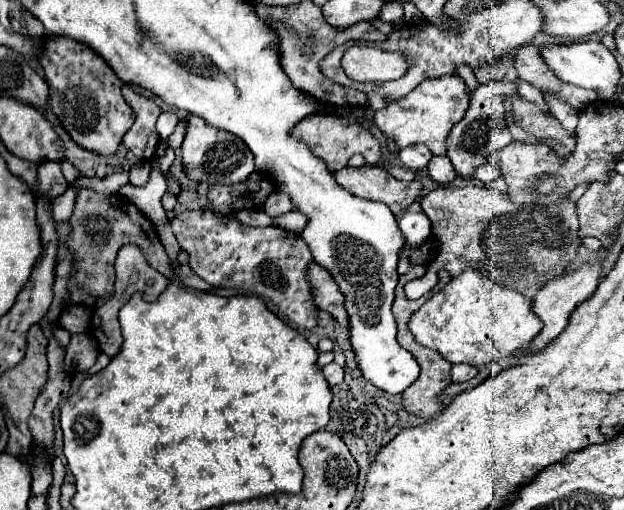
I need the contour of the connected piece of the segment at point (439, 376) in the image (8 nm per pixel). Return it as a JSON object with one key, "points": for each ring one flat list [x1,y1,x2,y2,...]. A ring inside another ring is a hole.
{"points":[[426,265,410,267,410,271,400,277,400,281,398,281,398,285,396,285,396,299,394,299,394,305,392,305,392,313,394,313,396,325,398,325,398,337,396,337,398,343,400,343,406,351,410,351,412,357,414,357,414,359,418,361,418,365,420,365,420,377,418,377,408,389,404,389,404,393,402,393,402,405,404,405,404,409,406,409,410,415,428,421,428,419,434,419,434,417,442,411,442,399,440,399,440,395,442,395,442,391,444,391,452,381,450,381,450,377,448,377,448,361,442,359,440,353,436,353,436,351,432,351,432,349,426,349,426,347,418,345,418,343,412,339,412,333,410,333,410,329,408,329,408,319,412,317,414,311,418,311,432,295,441,290,448,281,450,281,450,273,448,273,448,271,440,271,440,273,438,273,438,279,440,279,440,281,438,281,435,289,426,293,423,297,420,297,418,301,408,301,408,299,404,297,404,291,402,291,402,289,404,289,404,285,406,285,408,281,422,277,422,273,426,273]]}

